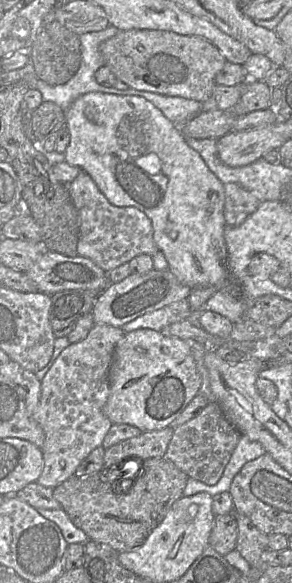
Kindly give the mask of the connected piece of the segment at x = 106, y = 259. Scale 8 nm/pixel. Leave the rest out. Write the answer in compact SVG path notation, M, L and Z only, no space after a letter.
M81 172L71 183L65 182L79 217L77 254L90 259L106 273L121 264L128 263L140 254L153 256L158 247L153 239L150 219L135 207L112 205L98 188L95 181Z

